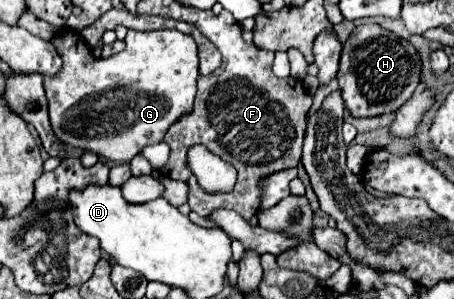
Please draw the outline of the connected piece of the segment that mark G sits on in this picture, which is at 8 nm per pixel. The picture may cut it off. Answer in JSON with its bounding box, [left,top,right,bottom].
[44,27,198,163]

